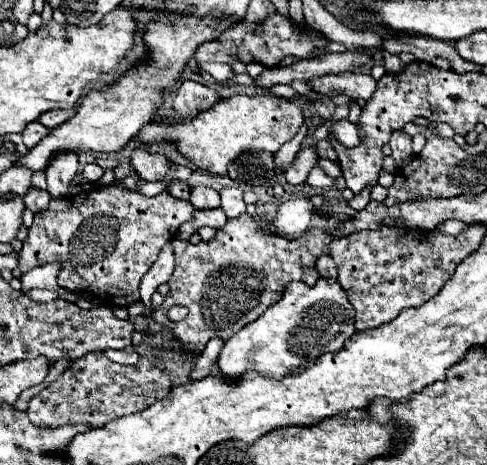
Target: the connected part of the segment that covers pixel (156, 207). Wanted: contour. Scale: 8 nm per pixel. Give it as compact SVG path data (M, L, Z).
M109 186L101 190L89 190L77 196L69 196L63 200L51 200L45 212L35 214L35 222L29 228L29 236L23 244L19 256L19 270L21 274L29 272L35 266L61 262L61 274L57 276L57 284L75 294L91 294L101 304L111 308L125 308L129 304L139 302L139 282L145 272L157 260L161 248L175 238L179 226L193 218L193 206L187 200L177 200L169 196L167 190L161 194L147 198L139 192L129 192L119 186Z

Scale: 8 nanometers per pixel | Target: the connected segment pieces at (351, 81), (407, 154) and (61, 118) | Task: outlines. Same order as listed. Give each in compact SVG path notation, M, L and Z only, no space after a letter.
M341 72L341 74L329 74L329 76L307 80L307 86L311 90L317 88L317 92L325 92L325 96L329 98L337 94L345 94L351 100L367 102L377 88L377 80L373 80L369 74Z
M393 132L391 136L391 142L389 142L391 150L393 150L393 160L397 162L397 168L403 168L407 164L409 158L413 158L413 148L411 148L411 136L403 134L403 132Z
M69 108L69 110L49 110L49 112L45 112L45 114L39 118L39 122L41 122L43 126L47 126L47 128L57 128L59 124L67 122L73 114L75 114L73 108Z

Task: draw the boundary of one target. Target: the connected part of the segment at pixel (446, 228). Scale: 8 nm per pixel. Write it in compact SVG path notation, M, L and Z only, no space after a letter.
M447 220L445 224L441 224L441 226L439 226L439 232L457 236L457 234L459 234L459 232L463 232L465 228L467 228L467 224L463 224L463 222L457 222L457 220Z

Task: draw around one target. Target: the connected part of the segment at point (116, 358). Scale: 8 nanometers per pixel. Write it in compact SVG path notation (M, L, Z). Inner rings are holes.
M135 348L127 350L107 350L107 356L117 364L135 364L139 360L139 352Z

